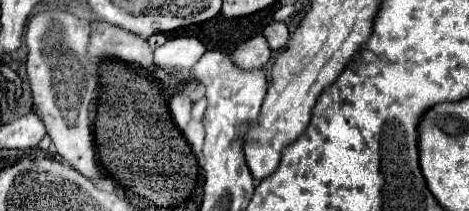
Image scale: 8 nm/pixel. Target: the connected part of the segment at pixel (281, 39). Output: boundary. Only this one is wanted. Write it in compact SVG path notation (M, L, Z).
M273 20L263 28L263 36L267 38L271 50L281 50L289 40L289 30L287 30L285 22L275 22Z

